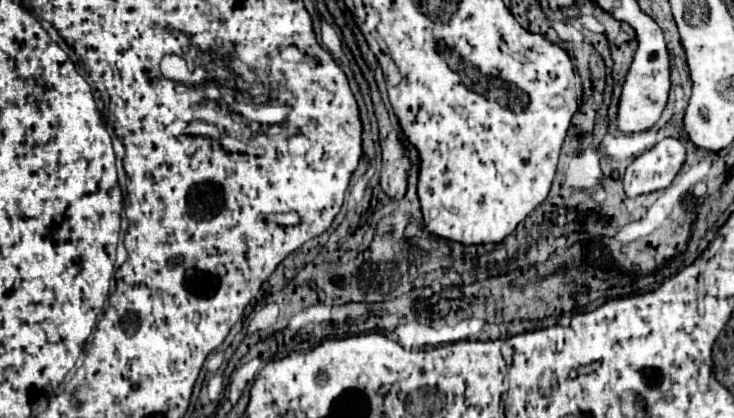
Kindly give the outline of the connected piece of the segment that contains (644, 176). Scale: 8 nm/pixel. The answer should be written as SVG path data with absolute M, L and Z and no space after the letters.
M664 138L654 148L638 156L622 178L624 192L630 198L668 188L686 160L686 150L680 140Z

